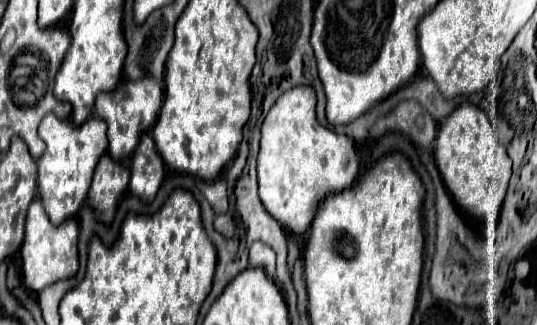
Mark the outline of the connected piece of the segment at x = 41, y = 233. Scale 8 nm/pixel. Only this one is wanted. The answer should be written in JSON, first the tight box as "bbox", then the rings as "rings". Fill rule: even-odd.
{"bbox":[22,198,78,294],"rings":[[[36,198],[28,208],[26,236],[22,244],[22,278],[30,292],[38,294],[56,280],[70,278],[78,270],[78,220],[68,218],[60,226],[54,226],[44,210],[42,198]]]}

